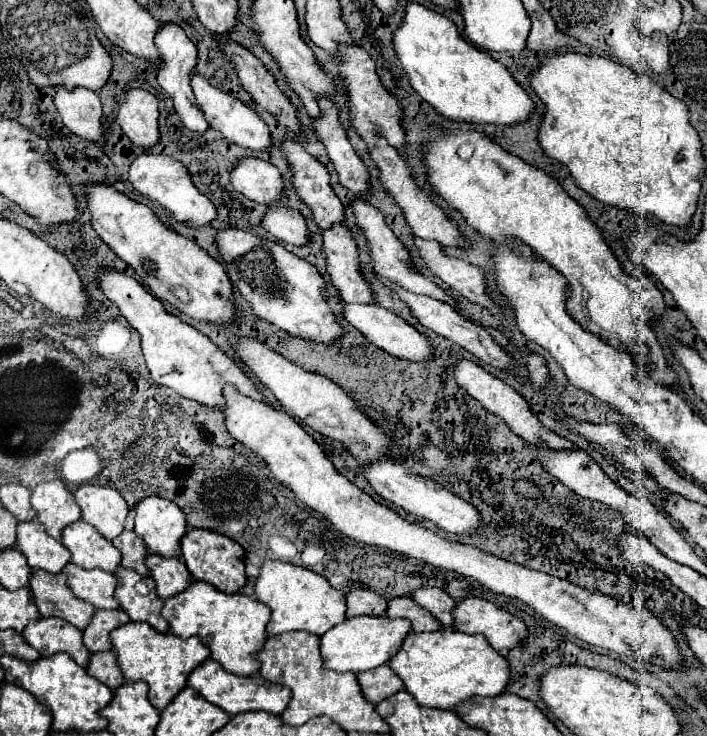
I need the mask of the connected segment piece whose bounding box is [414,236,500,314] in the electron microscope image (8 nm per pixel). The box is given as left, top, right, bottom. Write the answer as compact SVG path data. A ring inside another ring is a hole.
M414 236L414 244L420 252L420 258L426 262L426 268L434 276L438 276L444 284L448 284L452 290L456 290L470 302L486 306L492 314L500 314L500 308L486 294L482 268L476 268L464 260L448 256L444 252L444 246L440 246L434 240L422 240Z

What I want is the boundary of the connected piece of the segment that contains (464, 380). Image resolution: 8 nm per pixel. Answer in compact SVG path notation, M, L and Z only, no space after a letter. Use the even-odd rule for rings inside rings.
M460 360L456 366L454 366L454 378L456 378L456 384L460 384L474 400L478 400L488 412L500 416L514 434L518 434L522 440L526 440L528 444L532 446L546 446L546 448L554 448L554 450L562 450L562 448L574 448L574 444L566 438L560 438L558 434L554 434L552 430L544 428L542 422L532 414L530 410L530 404L506 382L502 382L500 378L492 376L488 370L484 370L482 366L470 362L470 360Z

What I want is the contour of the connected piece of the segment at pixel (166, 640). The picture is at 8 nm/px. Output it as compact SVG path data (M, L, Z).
M128 622L124 626L118 626L116 630L112 630L110 640L114 644L116 660L124 678L130 682L144 680L150 686L148 700L156 710L166 708L172 698L186 686L188 674L210 656L208 646L200 642L200 638L192 636L188 640L182 640L170 632L162 634L156 632L148 622Z

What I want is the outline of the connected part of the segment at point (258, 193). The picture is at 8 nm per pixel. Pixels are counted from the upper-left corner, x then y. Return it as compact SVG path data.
M240 158L230 170L232 186L260 204L274 204L282 194L282 176L276 166L260 158Z

